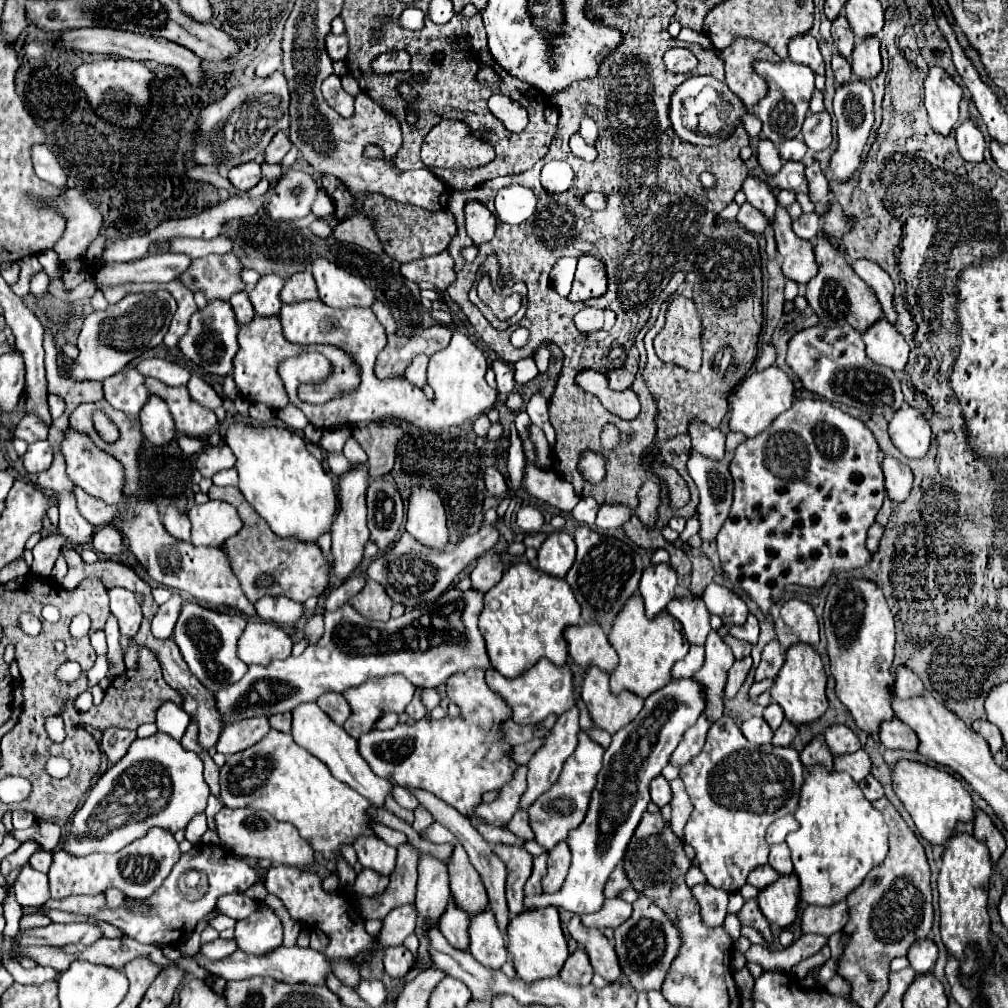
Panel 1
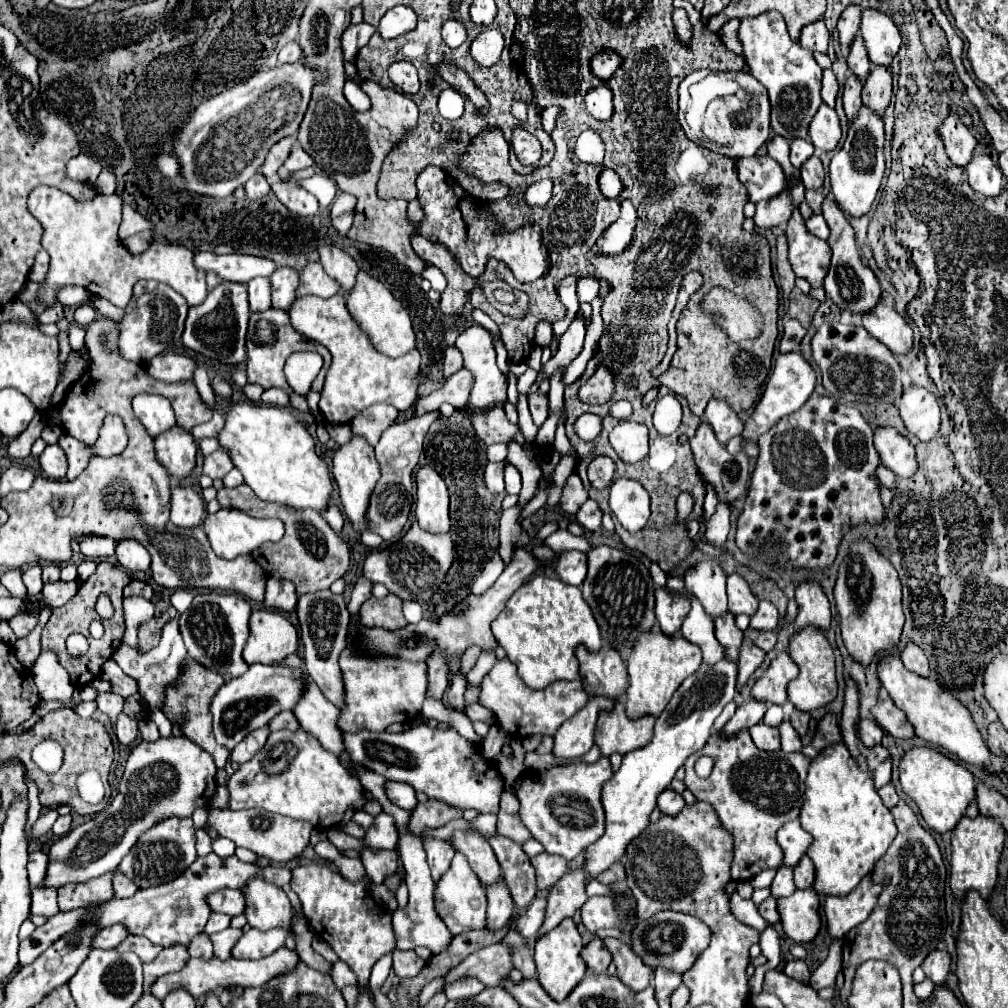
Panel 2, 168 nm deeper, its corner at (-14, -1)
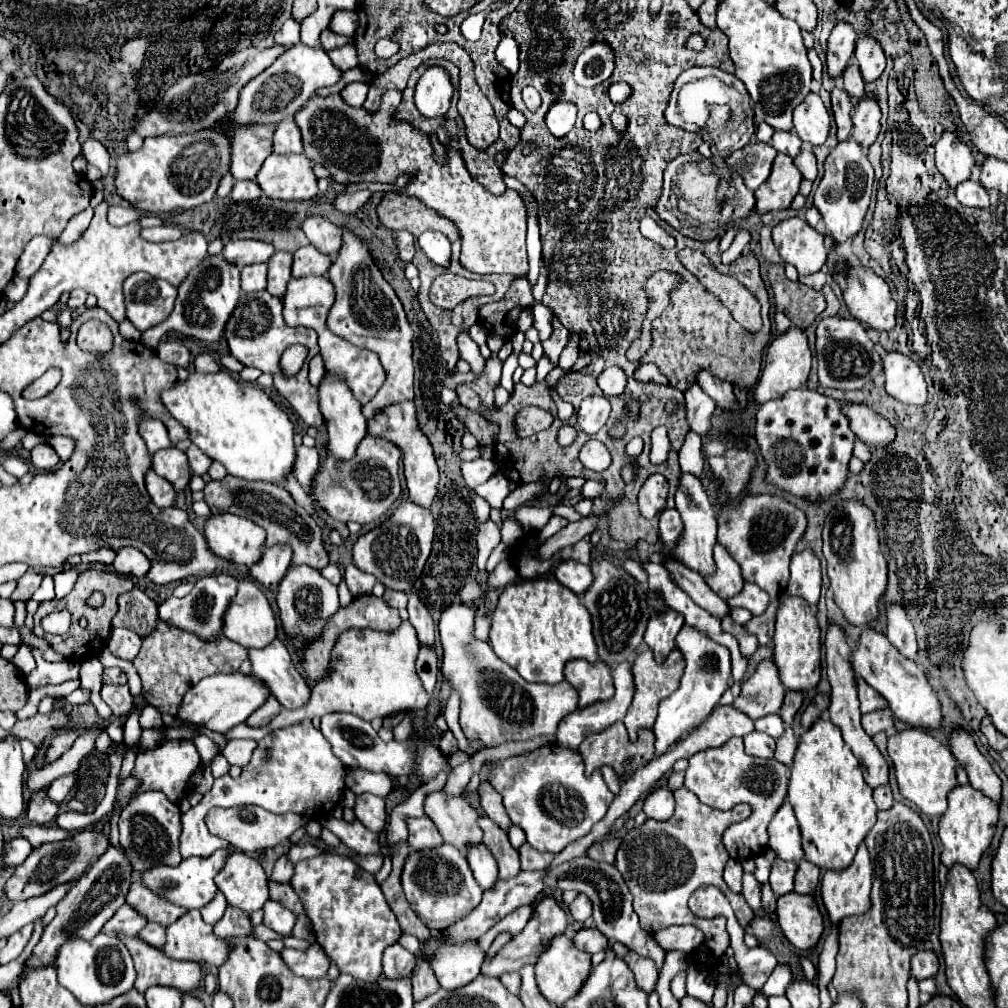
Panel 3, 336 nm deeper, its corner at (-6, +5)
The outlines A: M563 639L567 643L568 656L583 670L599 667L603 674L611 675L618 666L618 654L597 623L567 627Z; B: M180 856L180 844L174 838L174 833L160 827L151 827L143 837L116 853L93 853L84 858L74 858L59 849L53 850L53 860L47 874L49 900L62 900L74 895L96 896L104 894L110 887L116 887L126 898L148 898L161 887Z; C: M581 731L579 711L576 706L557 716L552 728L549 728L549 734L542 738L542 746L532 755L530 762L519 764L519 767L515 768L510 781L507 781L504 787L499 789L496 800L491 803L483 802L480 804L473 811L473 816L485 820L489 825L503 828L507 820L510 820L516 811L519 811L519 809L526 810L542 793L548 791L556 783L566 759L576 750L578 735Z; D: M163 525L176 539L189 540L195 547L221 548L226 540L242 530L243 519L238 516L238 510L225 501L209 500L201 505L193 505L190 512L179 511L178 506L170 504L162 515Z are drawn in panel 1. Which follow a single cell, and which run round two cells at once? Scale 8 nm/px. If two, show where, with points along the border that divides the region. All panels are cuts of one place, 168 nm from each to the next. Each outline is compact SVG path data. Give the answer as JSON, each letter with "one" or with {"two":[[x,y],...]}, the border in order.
{"A":"one","B":"one","C":{"two":[[527,764],[526,788],[520,798],[519,808]]},"D":{"two":[[187,512],[190,523],[190,540]]}}

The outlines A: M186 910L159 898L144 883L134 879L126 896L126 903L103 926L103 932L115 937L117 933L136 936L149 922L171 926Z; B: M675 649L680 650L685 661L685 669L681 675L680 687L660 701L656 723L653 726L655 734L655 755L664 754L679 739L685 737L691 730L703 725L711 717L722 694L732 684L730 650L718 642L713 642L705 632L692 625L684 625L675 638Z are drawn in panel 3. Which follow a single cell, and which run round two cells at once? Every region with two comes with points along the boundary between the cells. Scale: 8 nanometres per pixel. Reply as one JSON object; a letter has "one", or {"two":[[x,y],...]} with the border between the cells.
{"A":{"two":[[126,903],[136,909],[148,922]]},"B":"one"}

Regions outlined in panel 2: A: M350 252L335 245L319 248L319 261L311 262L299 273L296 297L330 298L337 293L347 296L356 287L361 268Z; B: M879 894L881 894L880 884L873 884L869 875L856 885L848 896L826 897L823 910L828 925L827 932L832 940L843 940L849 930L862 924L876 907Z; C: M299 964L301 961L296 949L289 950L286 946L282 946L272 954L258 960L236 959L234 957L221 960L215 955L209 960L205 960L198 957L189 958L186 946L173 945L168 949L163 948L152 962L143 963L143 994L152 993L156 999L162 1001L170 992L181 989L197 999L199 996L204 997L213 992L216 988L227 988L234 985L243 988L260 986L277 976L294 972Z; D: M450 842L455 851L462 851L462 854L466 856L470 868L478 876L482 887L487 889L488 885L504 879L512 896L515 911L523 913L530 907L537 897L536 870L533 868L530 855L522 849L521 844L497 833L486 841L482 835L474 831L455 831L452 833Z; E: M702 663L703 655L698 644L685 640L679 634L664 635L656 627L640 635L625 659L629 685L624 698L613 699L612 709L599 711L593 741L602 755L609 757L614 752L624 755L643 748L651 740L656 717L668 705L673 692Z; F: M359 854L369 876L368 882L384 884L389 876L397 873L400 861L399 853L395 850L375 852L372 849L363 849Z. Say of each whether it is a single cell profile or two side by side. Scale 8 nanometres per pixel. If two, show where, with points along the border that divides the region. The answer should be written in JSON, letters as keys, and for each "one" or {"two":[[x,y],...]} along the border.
{"A":{"two":[[319,261],[323,269],[338,285],[339,292]]},"B":"one","C":{"two":[[189,958],[177,971],[158,977],[151,985],[151,992]]},"D":{"two":[[489,841],[489,846],[499,864],[503,878]]},"E":{"two":[[622,698],[625,713],[630,717],[638,718],[647,714],[655,717]]},"F":"one"}

